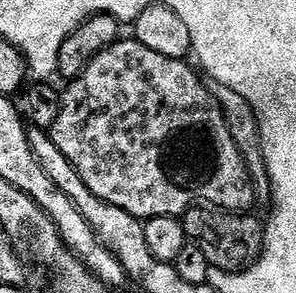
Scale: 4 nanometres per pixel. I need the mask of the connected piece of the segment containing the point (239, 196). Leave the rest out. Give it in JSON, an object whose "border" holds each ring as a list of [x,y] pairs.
{"border":[[[121,38],[116,44],[103,50],[101,54],[97,54],[97,58],[93,58],[93,62],[89,62],[89,66],[85,66],[85,70],[80,76],[76,80],[70,81],[66,85],[67,89],[65,87],[62,89],[61,114],[57,116],[57,122],[53,122],[53,126],[49,130],[57,150],[61,150],[61,154],[65,154],[65,158],[75,167],[77,174],[81,174],[81,182],[85,182],[85,186],[89,186],[89,190],[93,190],[93,194],[97,194],[97,198],[101,198],[113,206],[121,206],[121,210],[125,210],[125,214],[133,214],[138,220],[144,222],[158,216],[181,218],[190,208],[200,206],[210,206],[224,212],[243,214],[250,209],[247,208],[250,204],[256,203],[255,191],[251,185],[247,167],[237,150],[237,142],[233,142],[233,134],[229,134],[225,114],[219,103],[213,98],[210,87],[199,81],[198,74],[189,65],[187,60],[165,58],[165,54],[157,54],[155,51],[149,50],[149,46],[141,46],[141,42],[137,39]]]}

